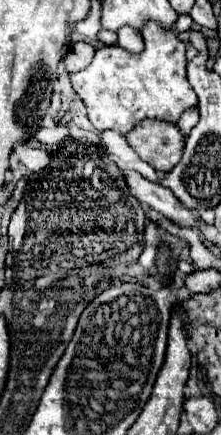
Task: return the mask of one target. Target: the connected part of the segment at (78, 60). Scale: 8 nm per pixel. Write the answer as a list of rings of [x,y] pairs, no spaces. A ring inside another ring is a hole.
[[[84,41],[74,43],[74,45],[70,47],[70,51],[66,53],[66,57],[62,59],[64,69],[66,69],[68,73],[74,73],[74,71],[86,67],[86,65],[92,61],[94,51],[96,51],[96,49],[94,49],[90,43],[84,43]]]

